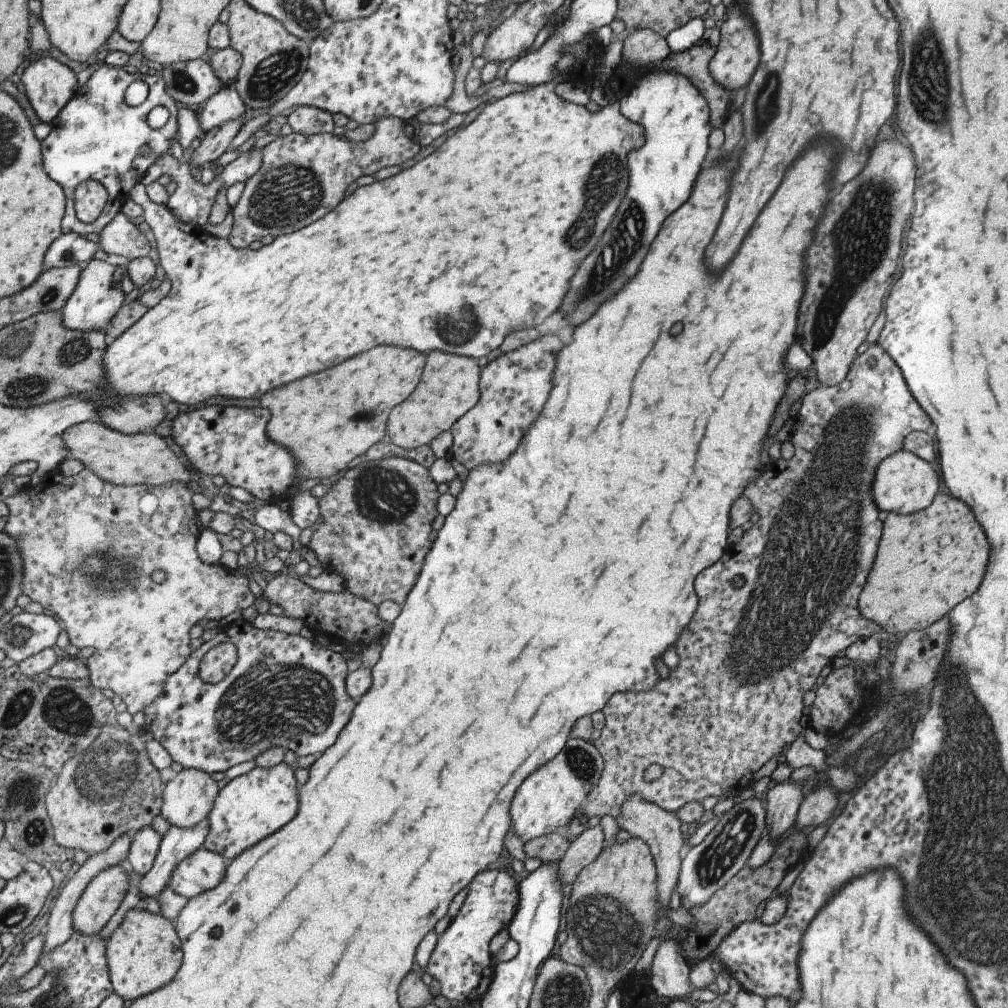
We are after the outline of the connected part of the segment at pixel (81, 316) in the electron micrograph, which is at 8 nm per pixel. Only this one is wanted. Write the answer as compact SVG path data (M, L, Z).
M92 259L89 264L81 270L78 284L74 292L61 309L63 323L67 329L77 331L104 331L110 319L120 310L123 305L124 292L121 281L123 270L119 266L112 265L107 261Z

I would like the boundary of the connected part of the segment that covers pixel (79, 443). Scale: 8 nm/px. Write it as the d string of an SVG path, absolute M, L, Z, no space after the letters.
M84 421L72 425L62 435L67 448L66 458L80 461L85 468L102 480L115 485L163 485L169 482L188 483L191 474L166 441L156 434L139 432L124 434L98 421Z

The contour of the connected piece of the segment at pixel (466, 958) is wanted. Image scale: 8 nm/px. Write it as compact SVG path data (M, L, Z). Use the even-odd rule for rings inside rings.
M486 870L474 878L462 910L438 936L426 968L427 980L436 978L440 982L438 994L450 1001L471 1003L480 1001L486 994L495 974L489 944L514 918L519 901L518 887L516 880L507 871Z

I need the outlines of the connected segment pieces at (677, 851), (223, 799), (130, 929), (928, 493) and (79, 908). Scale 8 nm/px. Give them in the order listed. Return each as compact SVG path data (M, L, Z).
M631 794L622 804L617 817L619 826L629 832L632 837L642 839L652 851L655 863L657 864L658 875L658 898L660 904L669 904L672 889L679 877L681 862L686 847L686 838L680 833L681 820L676 813L661 809L656 803L647 801L642 795Z
M282 761L269 769L256 766L247 774L230 779L219 790L208 816L209 833L203 847L220 854L229 864L244 850L286 826L298 810L298 784L294 771L295 766Z
M131 908L122 922L107 940L106 960L113 990L125 1000L156 990L166 984L182 962L180 937L175 925L161 912L152 913L145 909Z
M900 450L886 457L875 470L871 484L871 493L880 510L896 512L896 514L910 514L924 510L934 500L934 494L938 492L940 482L938 474L922 457L911 452Z
M124 864L111 866L95 876L74 909L73 932L98 935L120 908L130 884L130 876Z

